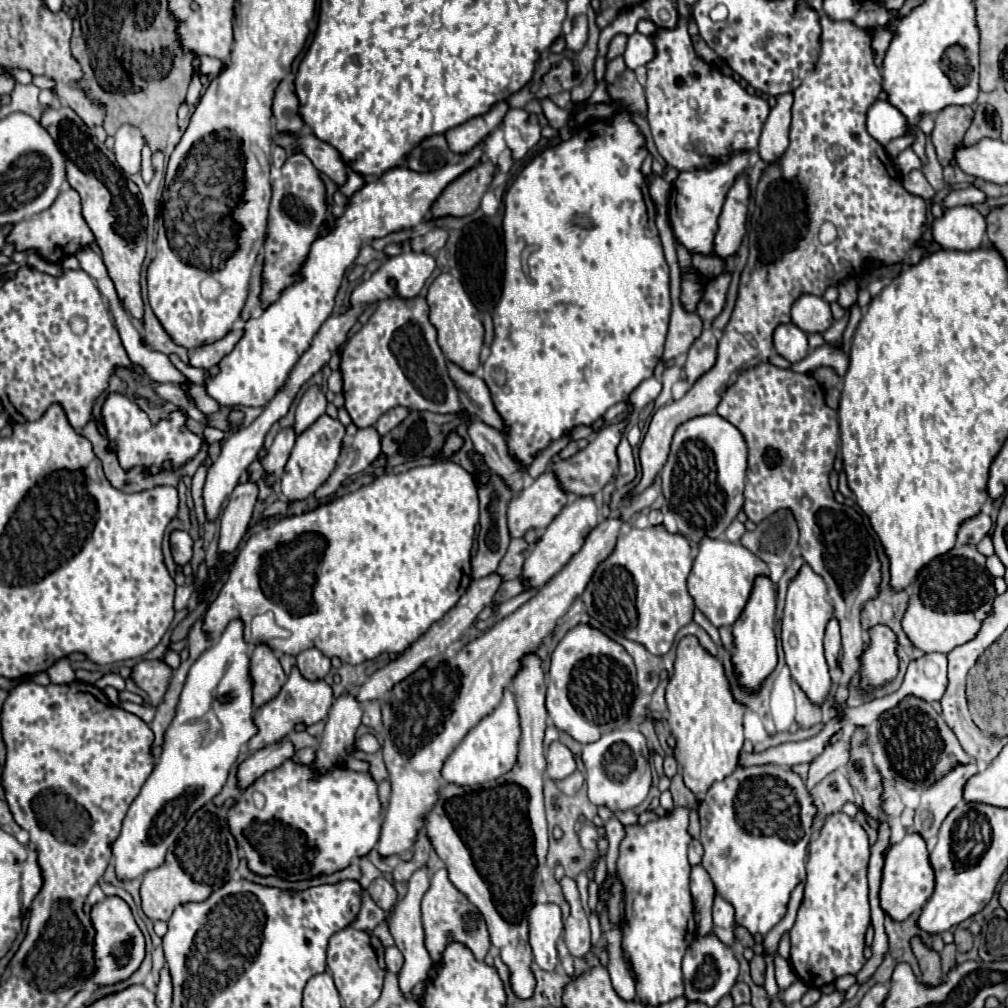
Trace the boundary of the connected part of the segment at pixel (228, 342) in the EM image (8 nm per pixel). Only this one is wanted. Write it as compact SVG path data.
M242 323L236 325L226 337L214 341L214 343L206 343L206 345L200 345L200 347L190 349L188 351L190 365L202 367L202 369L214 367L226 353L230 353L230 349L234 349L238 337L242 337Z

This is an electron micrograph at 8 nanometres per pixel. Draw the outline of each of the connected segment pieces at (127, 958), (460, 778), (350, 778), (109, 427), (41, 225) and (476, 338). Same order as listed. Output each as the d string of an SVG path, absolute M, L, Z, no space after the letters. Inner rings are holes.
M106 897L104 901L92 907L90 917L96 929L94 957L98 957L98 977L94 977L94 981L110 985L130 977L144 959L144 935L138 929L128 903L120 897Z
M506 689L500 705L490 715L486 715L474 729L470 729L470 733L446 759L446 765L442 767L442 777L448 783L456 783L456 785L478 785L502 777L516 765L518 745L520 745L518 707L512 691Z
M290 759L246 787L240 799L230 807L226 821L238 849L244 851L246 865L252 873L260 877L276 875L286 881L310 881L318 875L332 875L346 869L350 861L366 857L376 847L382 825L382 803L378 797L378 783L370 773L358 773L344 765L320 773L312 765L300 765ZM254 791L260 791L266 797L264 809L254 807Z
M108 393L106 395L100 421L106 429L108 451L114 451L118 455L118 459L120 459L120 455L140 459L140 465L148 467L150 475L160 473L164 469L162 463L170 463L172 471L180 469L182 465L192 461L204 445L204 437L192 433L186 427L188 415L184 409L176 409L168 415L168 419L160 419L158 423L152 423L148 419L148 415L140 409L140 405L122 393Z
M66 187L58 195L54 205L50 205L50 209L38 213L38 217L30 217L26 221L14 223L12 231L6 237L6 243L12 243L16 247L16 251L34 251L48 263L62 263L62 259L76 255L86 245L92 245L94 233L90 231L90 227L82 215L80 195L72 187Z
M442 273L430 285L426 301L430 305L430 321L438 331L438 343L440 343L444 355L452 363L462 367L464 371L474 373L480 367L480 351L484 345L484 325L480 321L478 309L470 301L462 283L458 279L454 279L450 273Z

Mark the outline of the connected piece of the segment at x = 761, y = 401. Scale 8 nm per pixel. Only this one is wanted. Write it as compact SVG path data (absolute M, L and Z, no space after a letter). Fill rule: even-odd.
M770 363L756 365L738 377L738 381L724 393L716 413L730 421L746 439L748 445L748 471L744 489L744 513L750 521L760 523L778 509L790 509L800 529L800 555L828 585L834 601L834 615L842 627L842 679L836 691L838 711L848 697L848 683L858 669L858 655L862 653L864 635L860 629L860 609L868 599L874 599L880 585L880 563L876 555L876 533L870 529L868 519L854 509L836 503L828 477L838 451L838 415L824 401L822 385L808 373L800 375L790 369L780 369Z

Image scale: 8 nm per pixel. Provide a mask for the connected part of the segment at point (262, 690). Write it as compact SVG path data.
M260 643L250 657L250 675L254 677L254 705L260 707L278 695L286 683L286 673L276 657L276 653Z

